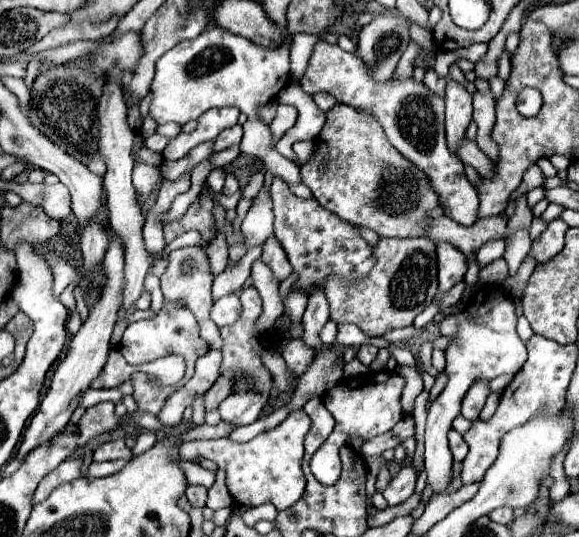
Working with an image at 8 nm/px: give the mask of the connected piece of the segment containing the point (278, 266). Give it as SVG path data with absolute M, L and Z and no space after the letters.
M269 237L263 243L263 253L261 253L261 261L273 271L273 277L283 283L289 275L291 275L291 265L287 265L287 257L283 253L283 249L279 249L279 243L275 241L275 237Z

